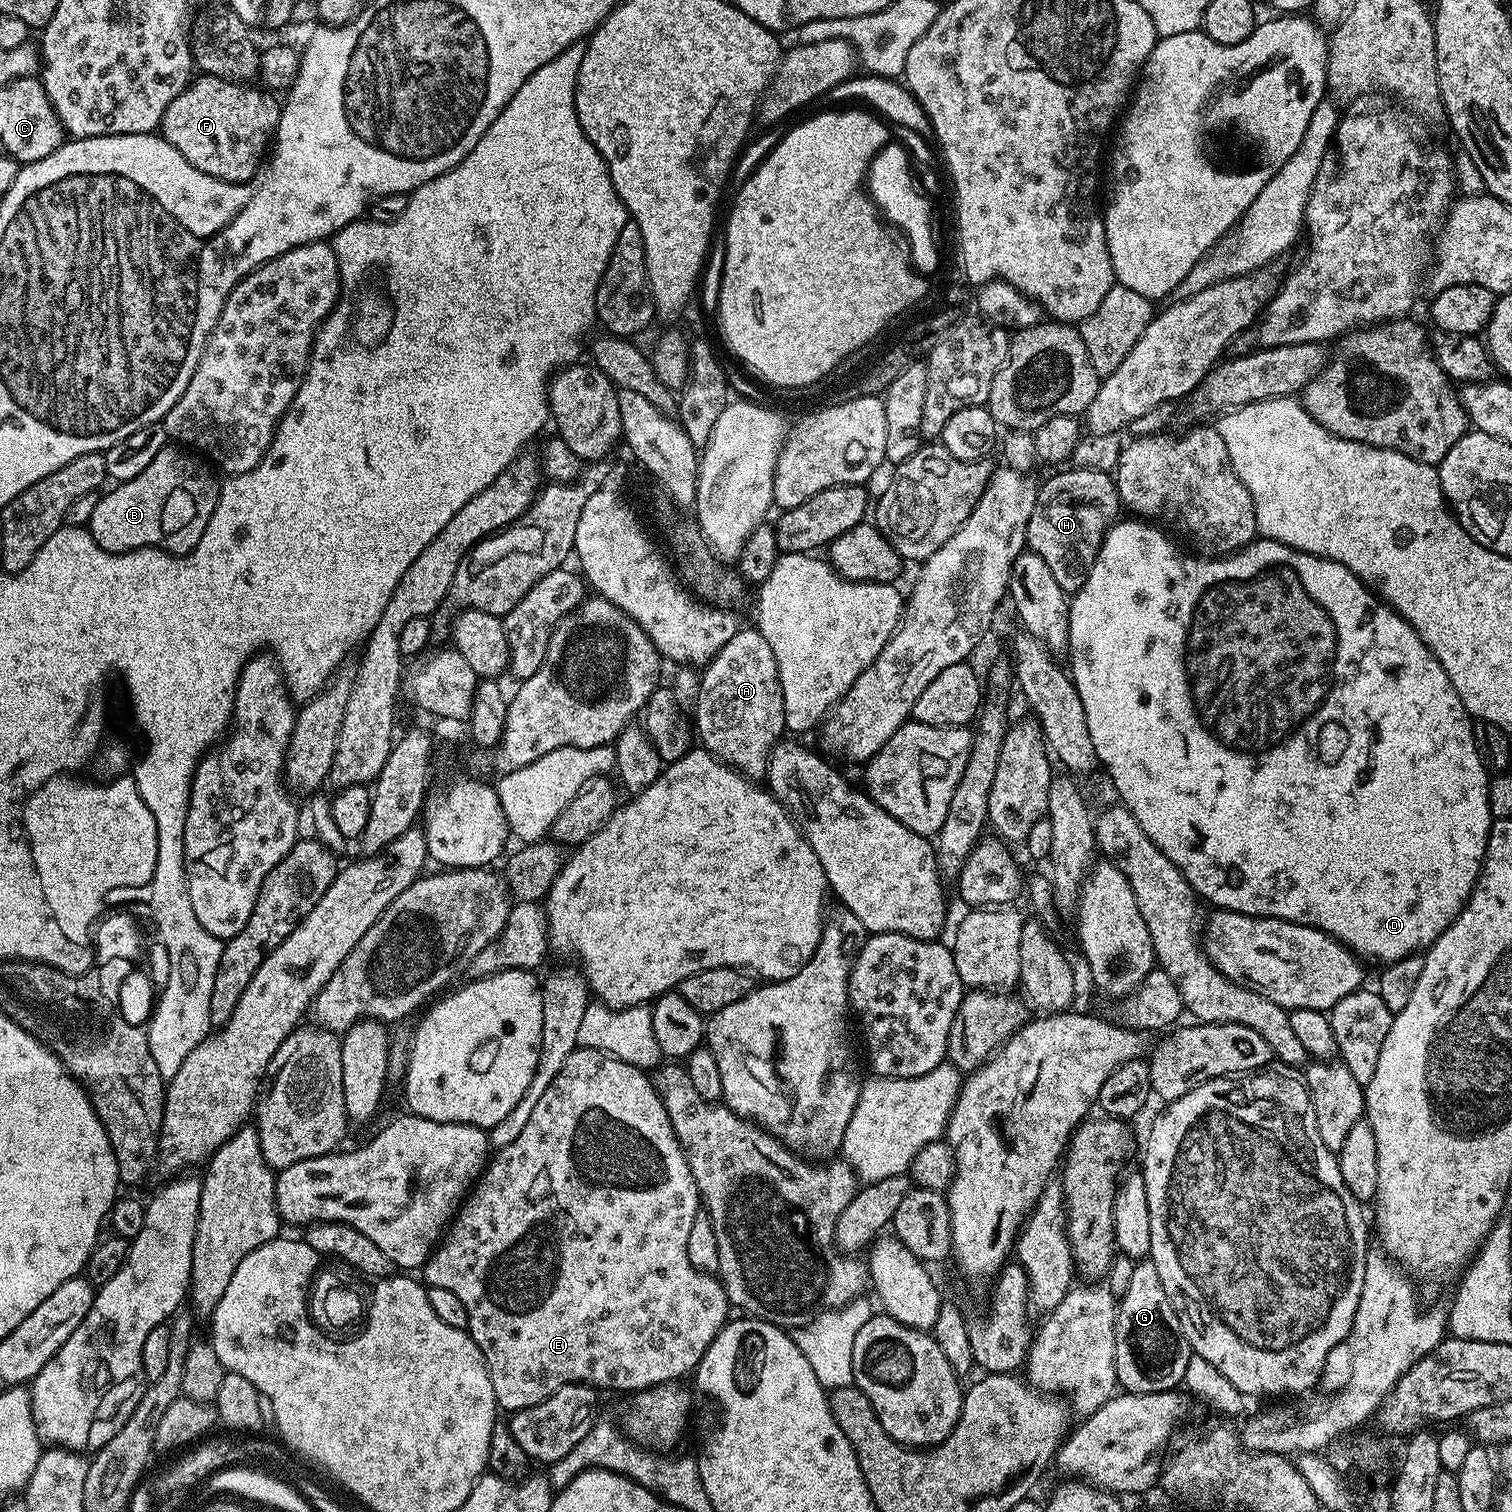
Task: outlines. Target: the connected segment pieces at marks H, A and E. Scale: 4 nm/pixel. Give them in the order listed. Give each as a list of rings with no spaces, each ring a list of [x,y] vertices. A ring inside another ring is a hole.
[[[1074,467],[1053,472],[1045,484],[1039,485],[1034,514],[1030,514],[1028,523],[1027,547],[1050,566],[1058,586],[1074,594],[1086,582],[1104,535],[1121,515],[1122,505],[1116,481],[1107,472]]]
[[[741,627],[703,669],[694,707],[694,732],[704,751],[749,780],[763,781],[768,775],[770,750],[786,729],[774,650],[770,650],[770,642],[755,627]]]
[[[576,1047],[566,1060],[565,1066],[559,1070],[558,1076],[554,1078],[549,1089],[543,1094],[535,1107],[530,1120],[526,1124],[526,1130],[522,1130],[522,1134],[518,1134],[518,1139],[510,1142],[510,1146],[499,1149],[491,1157],[490,1163],[485,1167],[484,1175],[476,1181],[470,1195],[460,1205],[460,1211],[456,1213],[451,1221],[450,1227],[447,1229],[446,1235],[443,1237],[442,1243],[433,1252],[431,1259],[424,1266],[422,1276],[431,1287],[441,1288],[442,1290],[452,1291],[462,1302],[462,1306],[466,1306],[466,1314],[468,1315],[468,1327],[466,1329],[474,1343],[478,1346],[478,1350],[482,1350],[485,1362],[488,1363],[490,1370],[490,1382],[494,1386],[494,1398],[497,1405],[501,1409],[506,1410],[505,1413],[521,1412],[527,1408],[538,1406],[544,1400],[550,1398],[554,1393],[567,1384],[590,1384],[597,1390],[605,1390],[609,1388],[612,1392],[628,1392],[627,1394],[635,1394],[645,1392],[647,1388],[653,1388],[659,1384],[671,1384],[679,1381],[680,1376],[695,1373],[700,1360],[706,1354],[706,1350],[710,1346],[710,1342],[714,1342],[714,1338],[724,1328],[730,1319],[730,1305],[728,1303],[728,1295],[724,1293],[724,1286],[720,1283],[715,1275],[702,1272],[695,1268],[690,1262],[690,1255],[687,1254],[687,1242],[690,1239],[690,1230],[694,1224],[694,1218],[697,1212],[701,1211],[702,1201],[700,1199],[700,1191],[694,1182],[694,1174],[690,1172],[688,1159],[678,1138],[674,1126],[670,1122],[670,1118],[666,1112],[666,1106],[662,1102],[662,1098],[656,1093],[655,1086],[652,1085],[652,1077],[645,1069],[638,1066],[630,1066],[630,1062],[622,1062],[618,1058],[614,1058],[605,1052],[598,1050],[590,1050],[589,1048]]]

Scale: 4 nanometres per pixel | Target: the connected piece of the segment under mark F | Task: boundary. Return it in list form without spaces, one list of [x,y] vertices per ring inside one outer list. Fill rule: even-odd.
[[[197,75],[187,90],[168,107],[162,118],[159,131],[202,174],[224,180],[227,184],[246,184],[260,171],[273,143],[276,127],[280,124],[281,101],[275,100],[268,90],[259,92],[256,86],[245,86],[235,80],[223,80],[217,76]]]

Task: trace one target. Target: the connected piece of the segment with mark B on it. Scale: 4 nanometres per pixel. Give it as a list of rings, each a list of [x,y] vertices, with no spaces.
[[[165,446],[142,474],[132,480],[117,483],[113,492],[105,491],[97,499],[86,527],[94,542],[102,546],[102,550],[119,554],[139,548],[161,548],[164,552],[171,552],[173,556],[187,556],[196,549],[214,514],[216,503],[220,500],[220,484],[208,473],[209,465],[203,459],[197,458],[191,451],[172,447],[176,446]]]

